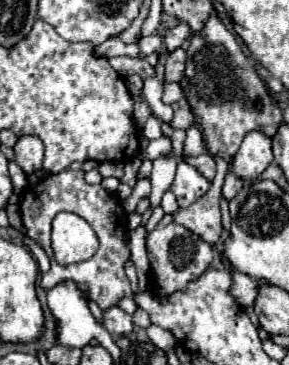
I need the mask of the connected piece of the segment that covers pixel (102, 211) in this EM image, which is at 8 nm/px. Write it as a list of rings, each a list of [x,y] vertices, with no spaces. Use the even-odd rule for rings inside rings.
[[[64,170],[52,176],[42,178],[38,184],[30,184],[24,190],[24,196],[20,200],[20,214],[22,214],[22,224],[28,228],[28,238],[32,238],[34,242],[38,242],[44,252],[50,258],[50,270],[46,274],[42,274],[40,286],[44,290],[54,288],[60,282],[76,282],[76,286],[82,290],[82,294],[96,302],[100,306],[100,310],[108,310],[112,306],[116,306],[122,298],[134,298],[134,292],[130,288],[130,282],[124,274],[124,264],[130,260],[130,250],[126,244],[126,236],[128,236],[128,220],[126,220],[126,212],[120,204],[120,200],[106,192],[102,186],[92,186],[84,180],[84,170]],[[60,210],[70,210],[76,212],[78,216],[86,218],[86,222],[90,222],[90,226],[94,226],[96,236],[100,240],[100,248],[98,252],[80,264],[74,266],[58,266],[58,262],[54,262],[52,256],[52,246],[50,246],[50,224],[52,224],[52,216],[58,214]]]

